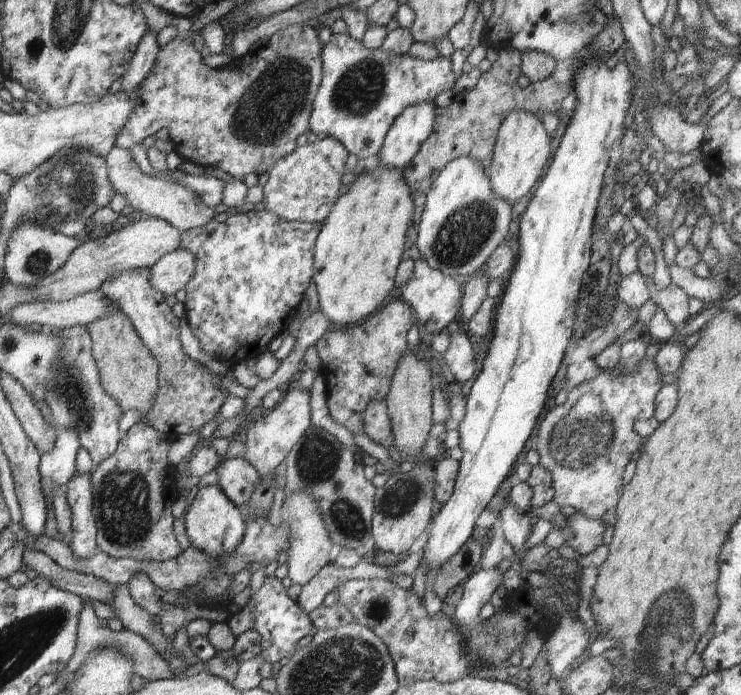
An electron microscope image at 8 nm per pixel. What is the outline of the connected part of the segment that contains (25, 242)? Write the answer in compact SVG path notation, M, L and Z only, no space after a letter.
M34 222L18 224L18 228L10 234L10 240L8 240L8 246L6 246L6 256L4 256L5 278L8 279L8 282L12 282L14 286L32 290L41 278L52 276L52 274L58 272L68 262L72 252L89 239L88 233L82 234L82 237L72 238L46 230L46 228L40 228Z

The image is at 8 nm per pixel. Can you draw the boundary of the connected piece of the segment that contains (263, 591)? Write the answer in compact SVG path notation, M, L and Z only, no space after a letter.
M266 576L260 590L252 595L251 599L245 599L245 601L247 602L245 605L250 606L250 610L254 610L253 629L261 638L261 658L264 662L284 662L292 652L314 637L317 632L310 622L310 616L288 596L281 580L275 576Z

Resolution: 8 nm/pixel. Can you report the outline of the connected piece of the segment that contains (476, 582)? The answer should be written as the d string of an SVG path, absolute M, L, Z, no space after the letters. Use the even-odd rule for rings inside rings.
M479 567L475 573L466 580L463 584L464 592L461 599L458 602L455 602L454 614L455 616L455 626L458 624L462 626L474 626L477 622L479 622L479 614L482 606L486 604L486 602L490 602L490 598L492 594L496 592L496 588L502 584L503 573L498 570L497 567L486 568L483 570Z

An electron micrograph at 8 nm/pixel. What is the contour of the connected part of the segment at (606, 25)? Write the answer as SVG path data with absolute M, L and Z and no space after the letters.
M603 17L601 26L597 31L594 40L590 42L585 51L580 55L568 70L566 86L559 85L554 77L546 78L544 81L531 83L526 88L521 88L512 80L512 54L518 50L500 50L500 57L492 64L488 72L482 73L478 84L466 92L456 93L454 100L448 108L434 106L434 126L432 134L423 142L418 154L414 155L412 162L402 169L402 178L406 186L410 188L410 198L414 204L412 221L406 232L406 243L404 250L408 250L416 244L419 223L427 203L427 195L438 177L448 163L462 156L470 156L476 162L480 162L482 170L489 169L492 164L493 151L497 140L497 132L514 110L522 110L528 114L534 114L541 119L546 113L559 114L562 110L561 103L564 98L574 91L574 74L576 70L586 62L586 60L596 60L596 58L608 58L616 54L626 44L619 20Z

